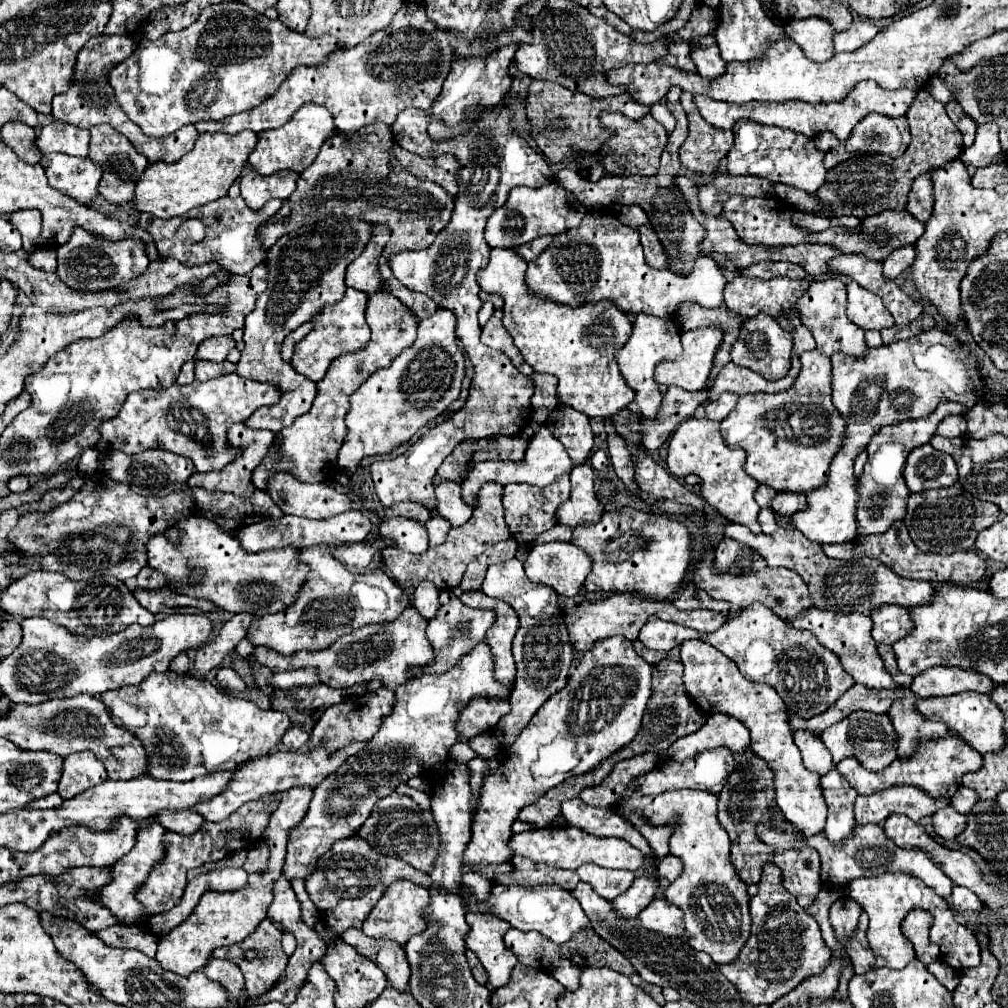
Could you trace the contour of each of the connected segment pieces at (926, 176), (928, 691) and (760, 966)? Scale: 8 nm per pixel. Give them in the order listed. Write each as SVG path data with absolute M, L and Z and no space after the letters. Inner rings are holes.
M927 171L913 181L913 187L909 191L907 211L925 223L933 213L933 203L935 201L933 201L933 187L931 187L931 171Z
M935 667L935 669L927 669L927 673L921 673L911 683L911 691L923 699L937 697L937 695L953 695L953 693L969 691L973 687L989 687L991 689L993 681L975 671Z
M765 863L761 871L759 891L749 901L753 919L751 937L733 963L717 965L717 969L737 987L741 1001L749 1005L771 1005L799 985L803 977L819 973L819 969L827 965L827 957L831 957L831 949L825 945L817 921L795 901L795 895L783 889L781 869L773 863Z

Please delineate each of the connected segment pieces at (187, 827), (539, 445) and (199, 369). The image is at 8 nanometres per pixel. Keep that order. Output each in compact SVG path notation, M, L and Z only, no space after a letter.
M161 809L155 813L155 821L163 825L167 831L179 833L179 835L193 835L203 825L203 815L197 811L185 809L185 811L173 811L173 809Z
M541 427L539 433L535 433L535 437L531 439L527 451L525 451L525 459L523 463L511 463L511 461L483 461L483 463L477 463L471 473L467 475L467 479L463 481L463 497L465 501L469 501L469 505L473 507L475 505L475 491L487 483L487 481L497 481L501 485L507 485L507 483L529 483L529 485L537 485L537 487L545 487L549 485L553 479L565 475L565 473L571 473L575 467L575 461L567 455L563 443L559 439L555 439L547 427Z
M197 361L195 363L195 377L199 381L207 381L207 379L223 375L223 373L233 373L235 369L237 369L237 365L231 363L231 361L221 361L221 363L215 363L215 361Z

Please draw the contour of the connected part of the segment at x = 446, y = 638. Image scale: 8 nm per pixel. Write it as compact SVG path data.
M443 589L439 595L439 601L441 601L441 609L439 609L437 617L433 617L427 625L427 637L435 649L435 661L433 661L433 665L427 665L427 669L423 669L423 673L431 673L431 671L437 673L437 671L451 669L451 665L455 665L455 661L459 661L459 657L463 653L469 653L475 643L485 639L485 633L495 623L493 609L467 607L459 601L459 597L453 595L451 589Z

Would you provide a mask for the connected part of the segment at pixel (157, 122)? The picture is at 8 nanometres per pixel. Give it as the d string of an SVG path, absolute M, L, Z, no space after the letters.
M217 3L201 11L199 19L189 27L165 33L159 39L143 39L131 57L119 63L111 73L109 81L115 89L115 97L127 117L137 123L145 135L167 137L187 123L197 121L221 121L239 111L253 109L267 95L275 93L281 81L299 65L321 65L329 53L335 51L337 41L331 35L309 39L303 33L295 33L285 27L279 19L271 21L263 13L247 7L245 3Z

